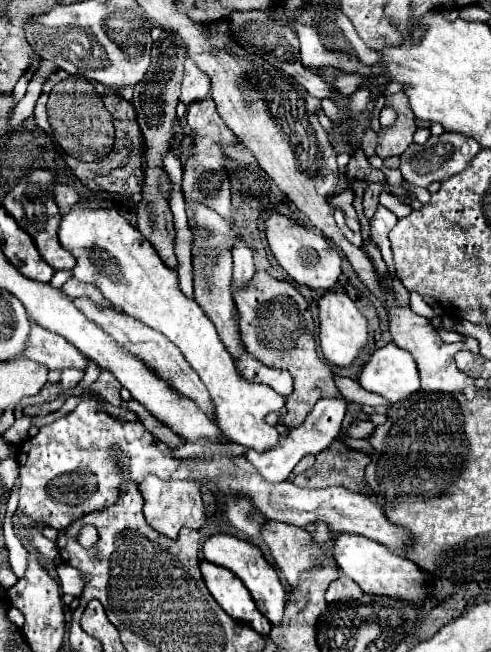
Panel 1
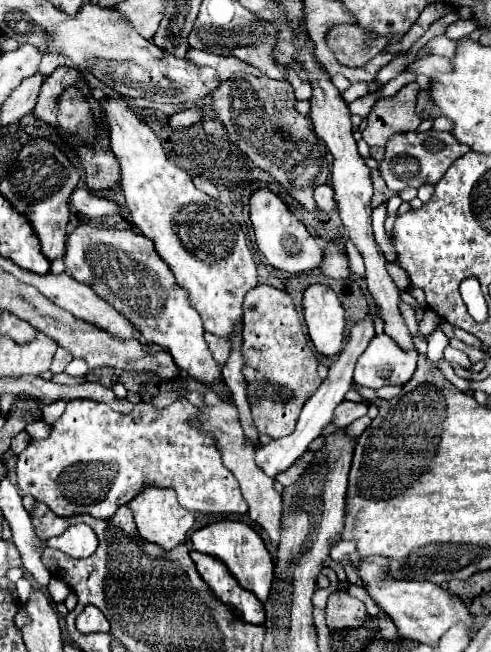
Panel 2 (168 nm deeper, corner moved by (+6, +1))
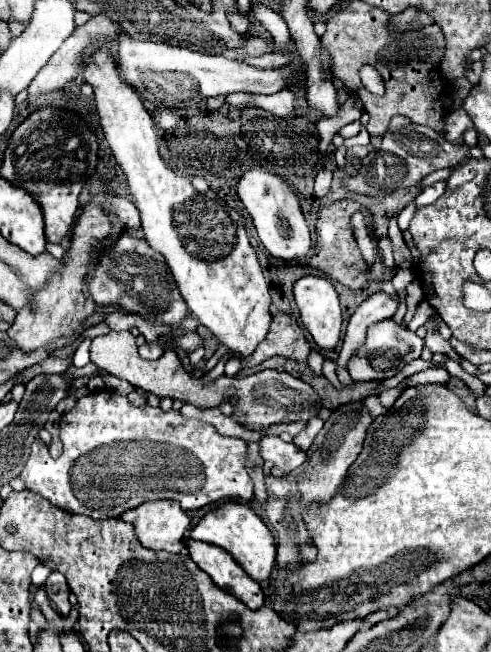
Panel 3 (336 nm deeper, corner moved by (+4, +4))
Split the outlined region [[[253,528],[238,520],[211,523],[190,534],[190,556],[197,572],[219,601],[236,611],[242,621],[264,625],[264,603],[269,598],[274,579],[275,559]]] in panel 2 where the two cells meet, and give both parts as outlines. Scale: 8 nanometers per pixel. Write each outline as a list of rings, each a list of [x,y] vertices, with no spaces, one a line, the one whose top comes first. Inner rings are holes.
[[[238,520],[218,521],[191,533],[189,543],[192,550],[211,555],[223,562],[237,584],[241,585],[242,589],[253,593],[264,604],[269,598],[274,579],[275,559],[272,558],[264,539],[253,528]]]
[[[192,549],[190,556],[196,565],[197,572],[219,601],[236,611],[242,621],[252,625],[264,625],[266,621],[264,604],[253,593],[242,589],[241,585],[237,584],[223,562],[216,557]]]

